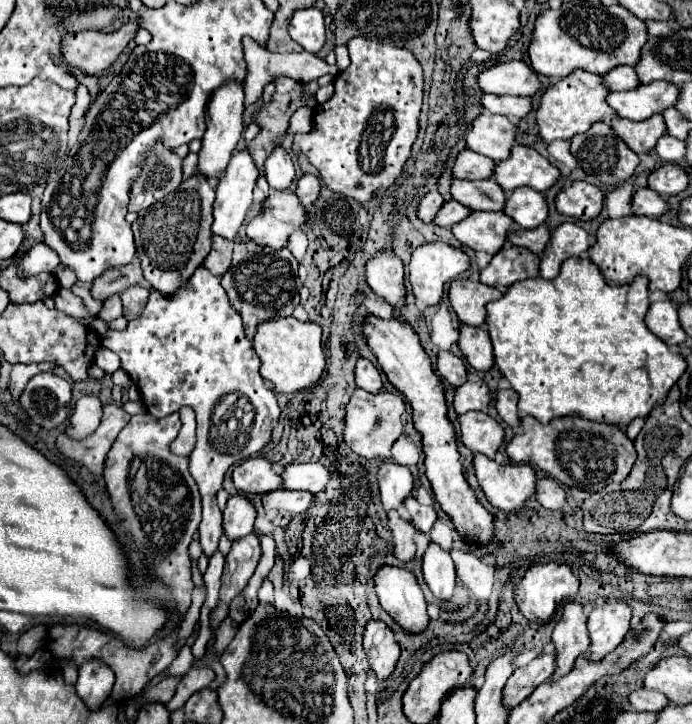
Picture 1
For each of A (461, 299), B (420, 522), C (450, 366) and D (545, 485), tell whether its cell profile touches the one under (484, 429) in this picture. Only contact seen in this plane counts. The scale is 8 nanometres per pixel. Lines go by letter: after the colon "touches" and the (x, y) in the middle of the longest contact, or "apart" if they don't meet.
A: apart
B: apart
C: apart
D: apart

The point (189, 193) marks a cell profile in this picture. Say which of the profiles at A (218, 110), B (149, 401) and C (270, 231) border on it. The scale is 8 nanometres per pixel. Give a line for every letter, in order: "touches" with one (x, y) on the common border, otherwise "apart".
A: touches (203, 174)
B: touches (178, 287)
C: apart

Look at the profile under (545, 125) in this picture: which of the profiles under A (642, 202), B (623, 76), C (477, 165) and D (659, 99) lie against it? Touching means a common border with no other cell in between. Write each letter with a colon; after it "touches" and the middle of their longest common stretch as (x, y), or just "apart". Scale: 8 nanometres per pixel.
A: apart
B: touches (604, 85)
C: apart
D: touches (609, 105)

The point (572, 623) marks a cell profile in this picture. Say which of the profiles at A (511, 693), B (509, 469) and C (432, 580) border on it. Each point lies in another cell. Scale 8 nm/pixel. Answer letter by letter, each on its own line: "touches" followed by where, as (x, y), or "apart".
A: touches (556, 664)
B: apart
C: apart

